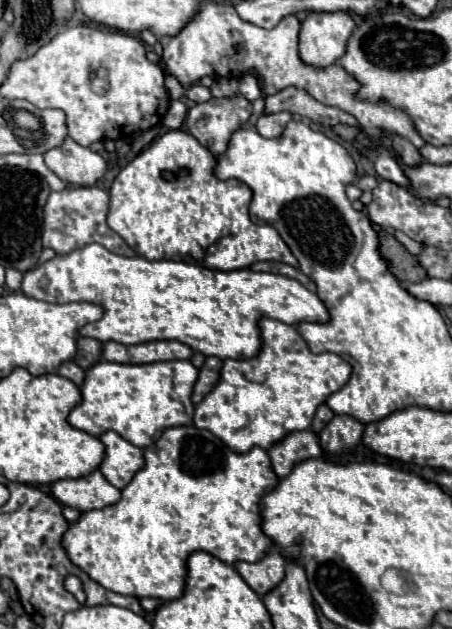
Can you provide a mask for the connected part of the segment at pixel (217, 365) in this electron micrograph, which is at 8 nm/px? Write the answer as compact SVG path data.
M207 357L205 359L203 367L199 369L199 377L195 381L195 387L193 387L193 395L191 395L193 405L201 403L201 399L211 391L213 383L217 383L219 369L221 369L221 359L217 359L217 357Z

